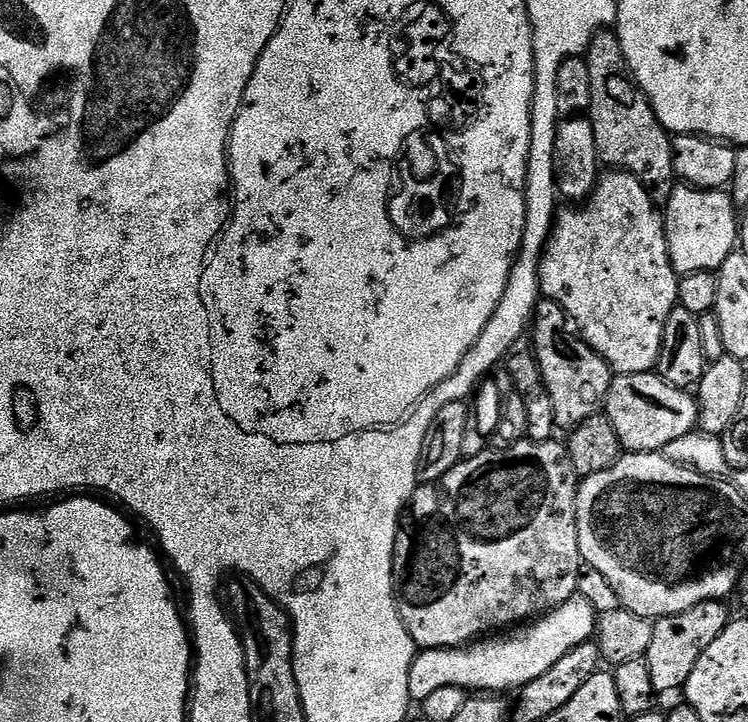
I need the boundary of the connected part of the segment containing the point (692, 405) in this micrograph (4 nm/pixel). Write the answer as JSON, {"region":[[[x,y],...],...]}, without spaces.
{"region":[[[655,371],[616,376],[608,391],[603,411],[620,439],[625,453],[660,452],[674,438],[682,438],[697,427],[700,408],[691,391],[667,384]]]}

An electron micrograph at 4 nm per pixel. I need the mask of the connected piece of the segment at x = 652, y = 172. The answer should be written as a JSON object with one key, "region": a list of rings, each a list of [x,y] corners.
{"region":[[[605,30],[594,34],[586,53],[586,61],[590,72],[590,104],[586,116],[594,126],[594,142],[598,142],[601,161],[609,169],[629,172],[634,178],[638,178],[638,182],[642,182],[657,206],[667,204],[670,194],[678,186],[677,174],[672,165],[672,136],[660,125],[650,102],[632,79],[615,31]]]}

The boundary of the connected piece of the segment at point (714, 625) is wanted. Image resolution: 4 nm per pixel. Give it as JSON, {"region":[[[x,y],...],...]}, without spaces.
{"region":[[[707,600],[698,606],[690,606],[690,610],[682,610],[682,614],[670,614],[653,623],[654,638],[650,638],[650,650],[647,654],[650,678],[654,678],[654,690],[658,694],[664,692],[679,693],[690,678],[690,670],[698,666],[698,658],[706,654],[706,646],[726,630],[730,622],[729,605],[723,600]]]}

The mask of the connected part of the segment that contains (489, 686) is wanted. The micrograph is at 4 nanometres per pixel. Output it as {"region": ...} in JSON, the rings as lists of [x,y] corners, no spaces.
{"region":[[[577,594],[553,612],[546,612],[507,634],[481,638],[458,648],[417,651],[416,660],[410,666],[410,698],[413,702],[423,702],[429,694],[443,693],[443,688],[469,688],[467,691],[472,694],[505,694],[511,688],[525,688],[534,678],[542,678],[574,646],[589,643],[596,635],[597,619],[594,606]]]}

